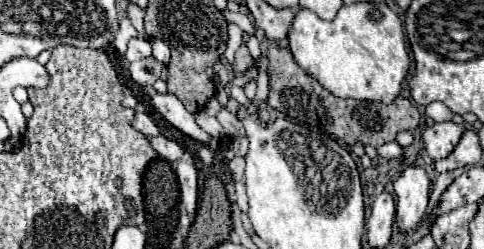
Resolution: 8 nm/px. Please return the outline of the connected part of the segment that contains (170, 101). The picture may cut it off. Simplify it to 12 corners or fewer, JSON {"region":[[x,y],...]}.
{"region":[[154,94],[152,106],[180,132],[210,144],[174,94]]}

